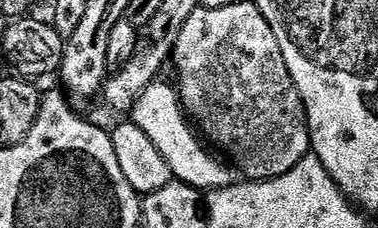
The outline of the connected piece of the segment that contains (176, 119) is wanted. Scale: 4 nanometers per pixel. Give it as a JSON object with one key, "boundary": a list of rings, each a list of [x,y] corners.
{"boundary":[[[159,81],[148,85],[148,89],[144,89],[144,93],[136,101],[132,112],[132,122],[140,129],[144,129],[152,145],[156,145],[160,153],[164,153],[164,161],[168,161],[177,182],[186,183],[189,187],[195,187],[197,191],[203,193],[228,187],[235,182],[235,172],[225,162],[222,164],[220,160],[213,159],[202,148],[203,140],[188,122],[188,116],[182,110],[178,97],[178,88],[173,82]]]}

